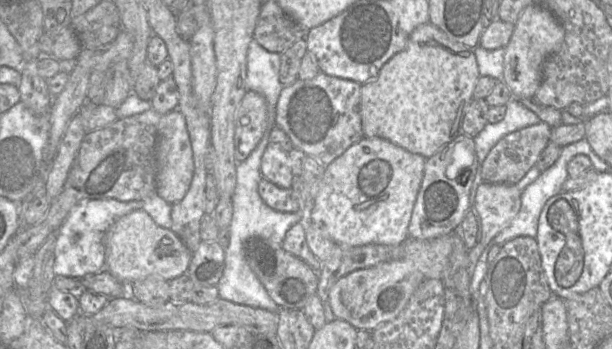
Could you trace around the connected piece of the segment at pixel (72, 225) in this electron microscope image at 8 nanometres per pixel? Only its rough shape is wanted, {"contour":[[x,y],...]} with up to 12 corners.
{"contour":[[83,199],[68,212],[54,248],[56,276],[105,269],[104,236],[142,210],[170,229],[172,205]]}

